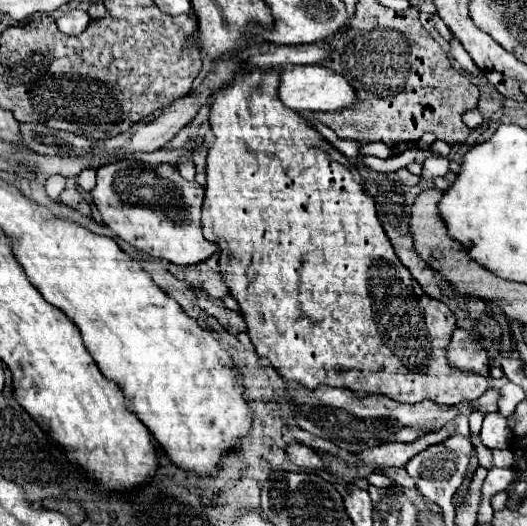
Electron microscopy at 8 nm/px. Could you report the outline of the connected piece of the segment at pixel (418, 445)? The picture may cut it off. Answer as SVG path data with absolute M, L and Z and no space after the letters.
M455 418L455 422L449 422L443 430L439 432L431 432L431 434L423 434L419 436L415 442L411 444L401 444L401 442L389 442L389 444L381 444L381 446L373 446L371 450L363 450L357 456L359 466L349 466L345 464L341 458L333 456L333 454L325 454L325 458L329 460L329 468L333 474L343 474L343 478L355 480L355 478L365 478L373 472L375 466L405 466L413 456L417 456L419 452L423 452L427 446L433 446L437 442L443 442L445 438L459 434L459 436L469 436L469 422L467 418Z

